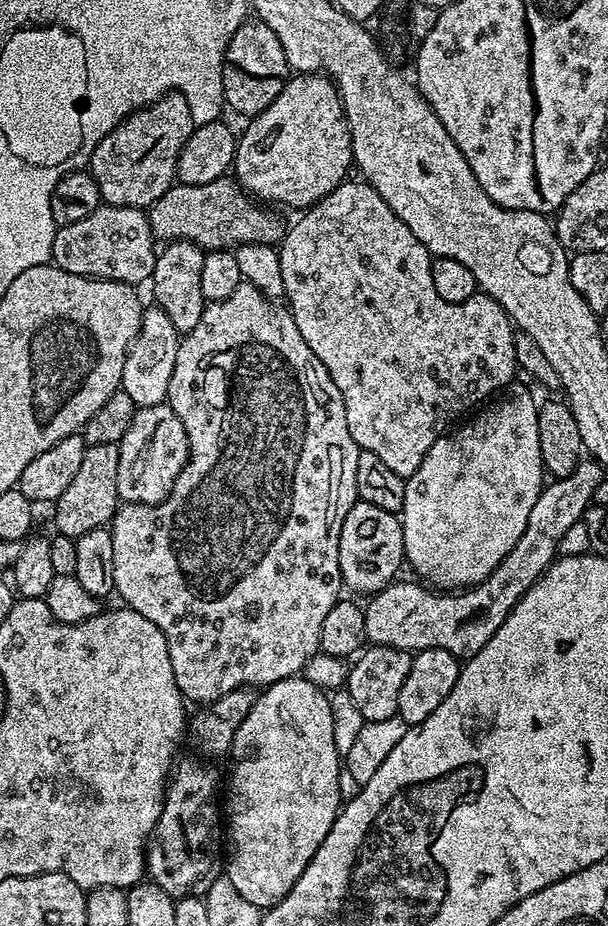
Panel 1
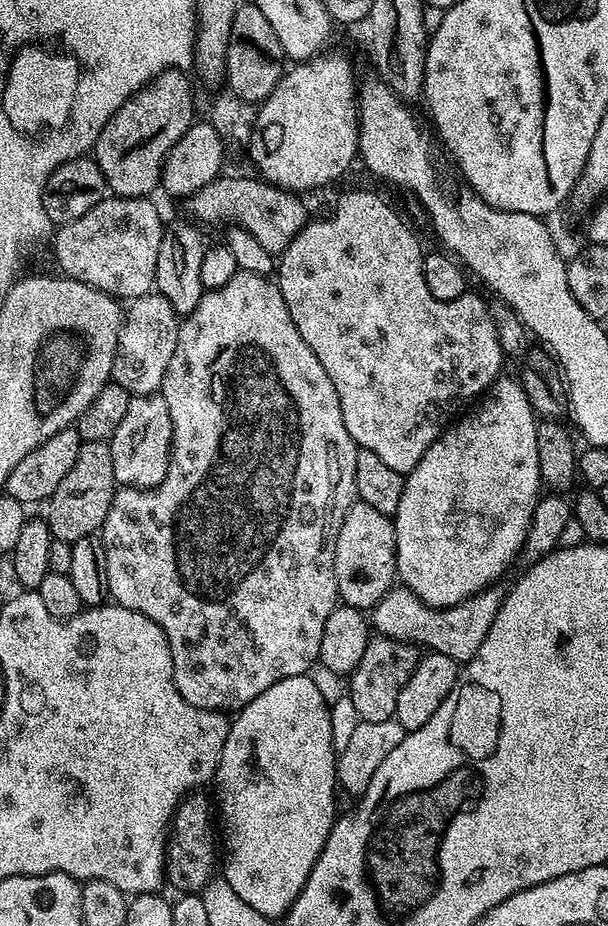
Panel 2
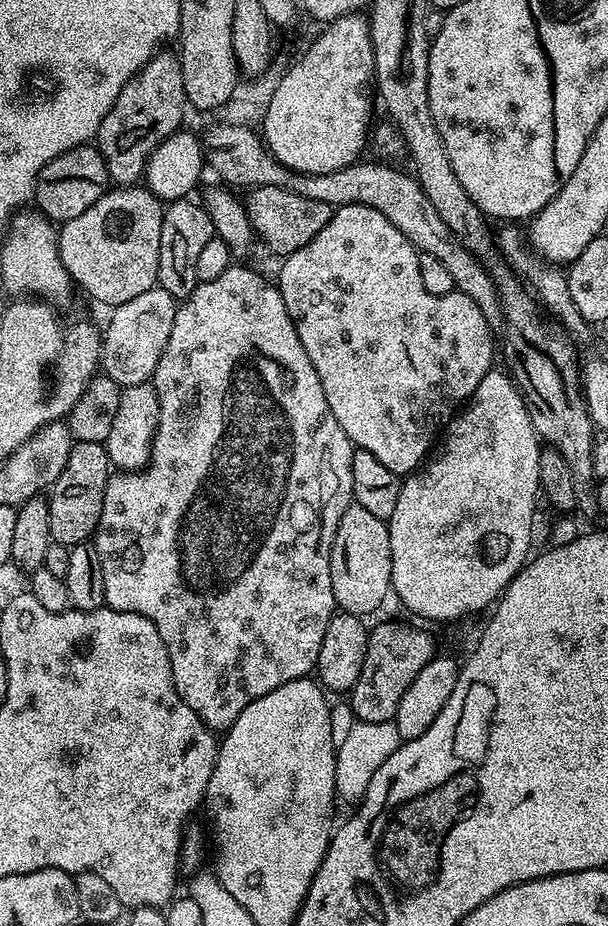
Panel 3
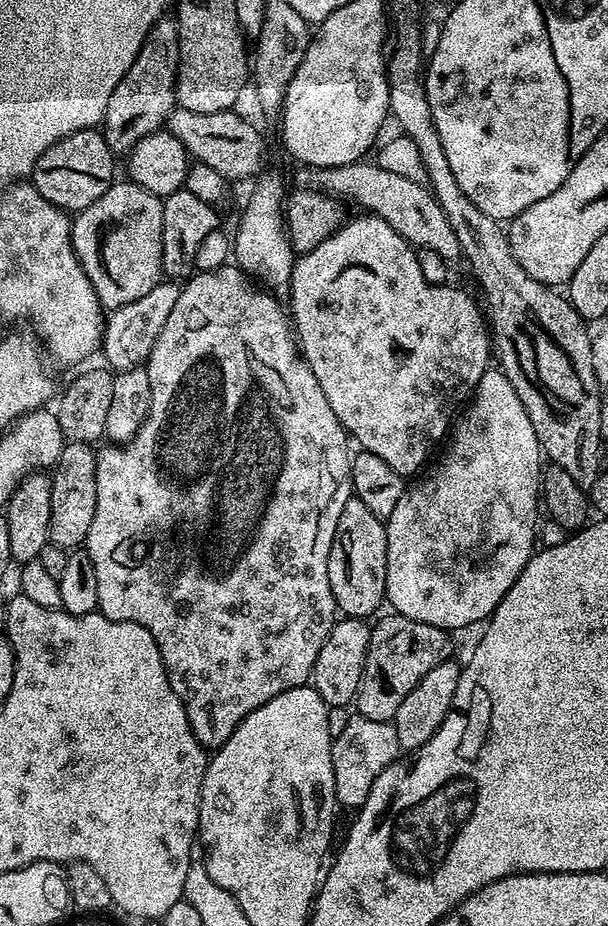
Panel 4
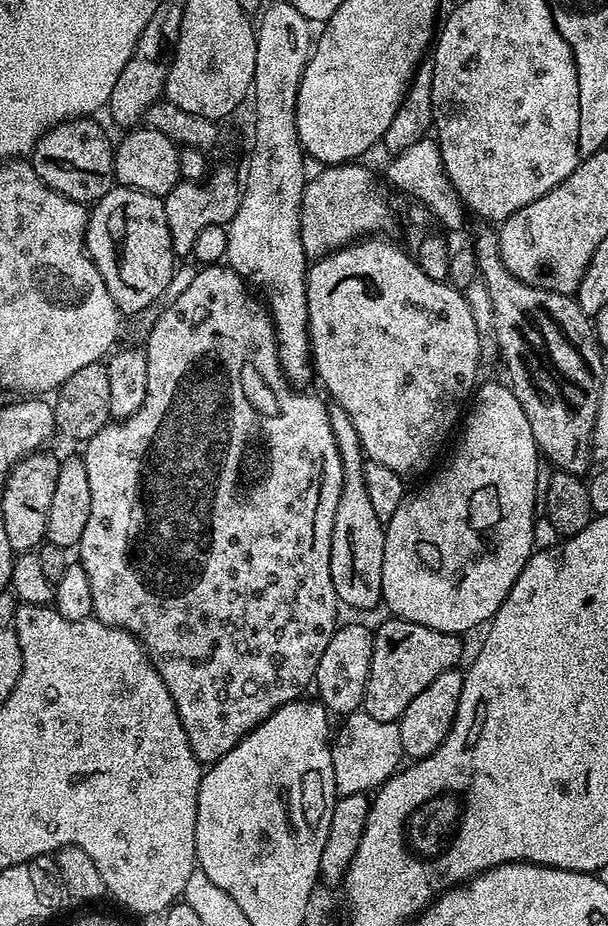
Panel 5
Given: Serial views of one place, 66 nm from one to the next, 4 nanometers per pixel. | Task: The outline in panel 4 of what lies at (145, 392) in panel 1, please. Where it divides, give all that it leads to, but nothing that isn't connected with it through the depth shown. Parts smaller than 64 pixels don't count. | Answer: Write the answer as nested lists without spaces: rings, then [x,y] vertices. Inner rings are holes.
[[[162,280],[145,297],[115,308],[109,313],[105,321],[102,353],[104,352],[107,360],[105,363],[113,371],[141,367],[147,361],[154,342],[157,341],[167,318],[170,318],[170,313],[174,310],[175,303],[178,302],[180,289],[181,285],[177,281]]]

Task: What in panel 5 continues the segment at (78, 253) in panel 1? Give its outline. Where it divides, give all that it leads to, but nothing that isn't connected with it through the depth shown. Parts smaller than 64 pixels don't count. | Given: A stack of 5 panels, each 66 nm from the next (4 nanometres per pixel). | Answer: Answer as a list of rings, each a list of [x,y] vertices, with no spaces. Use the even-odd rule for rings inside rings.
[[[113,186],[107,194],[91,205],[88,213],[88,229],[84,231],[84,246],[88,256],[102,274],[110,298],[114,298],[116,308],[125,317],[142,312],[164,295],[171,274],[178,265],[178,257],[172,250],[170,226],[166,226],[166,210],[161,197],[151,196],[142,190]]]

